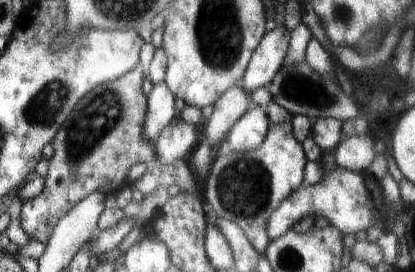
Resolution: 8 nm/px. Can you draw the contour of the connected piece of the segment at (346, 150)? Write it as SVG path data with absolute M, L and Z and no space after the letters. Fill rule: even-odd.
M360 133L356 136L344 137L332 152L335 154L337 166L353 173L364 173L369 170L380 146L373 137Z

